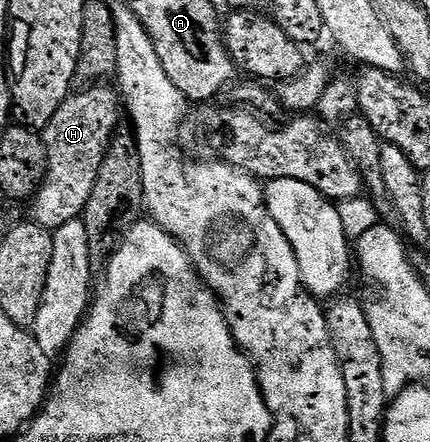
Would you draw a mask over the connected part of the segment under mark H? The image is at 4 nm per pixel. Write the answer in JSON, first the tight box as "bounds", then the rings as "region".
{"bounds":[31,84,123,232],"region":[[[93,84],[81,89],[85,90],[70,93],[65,102],[59,104],[59,112],[51,116],[51,124],[43,131],[49,169],[45,171],[45,181],[31,199],[31,218],[50,232],[84,215],[109,141],[118,133],[117,121],[123,118],[122,103],[112,85]]]}

